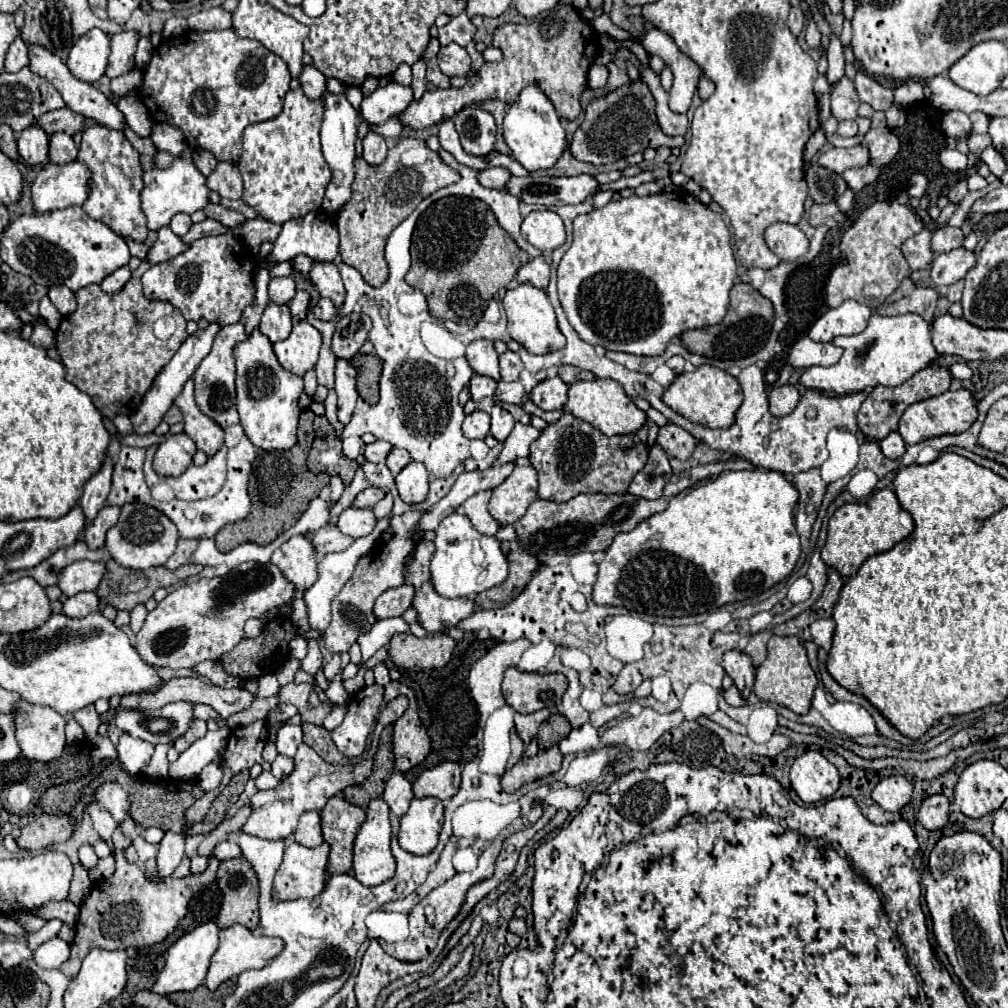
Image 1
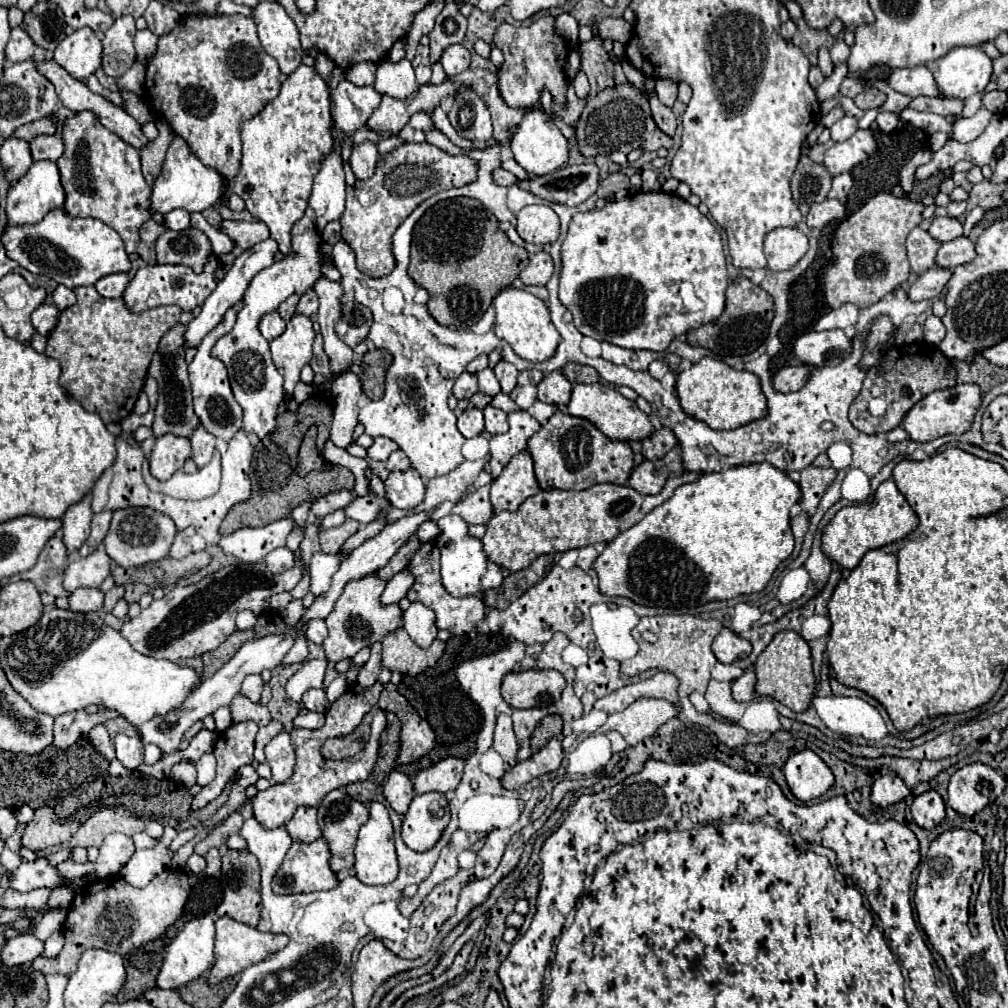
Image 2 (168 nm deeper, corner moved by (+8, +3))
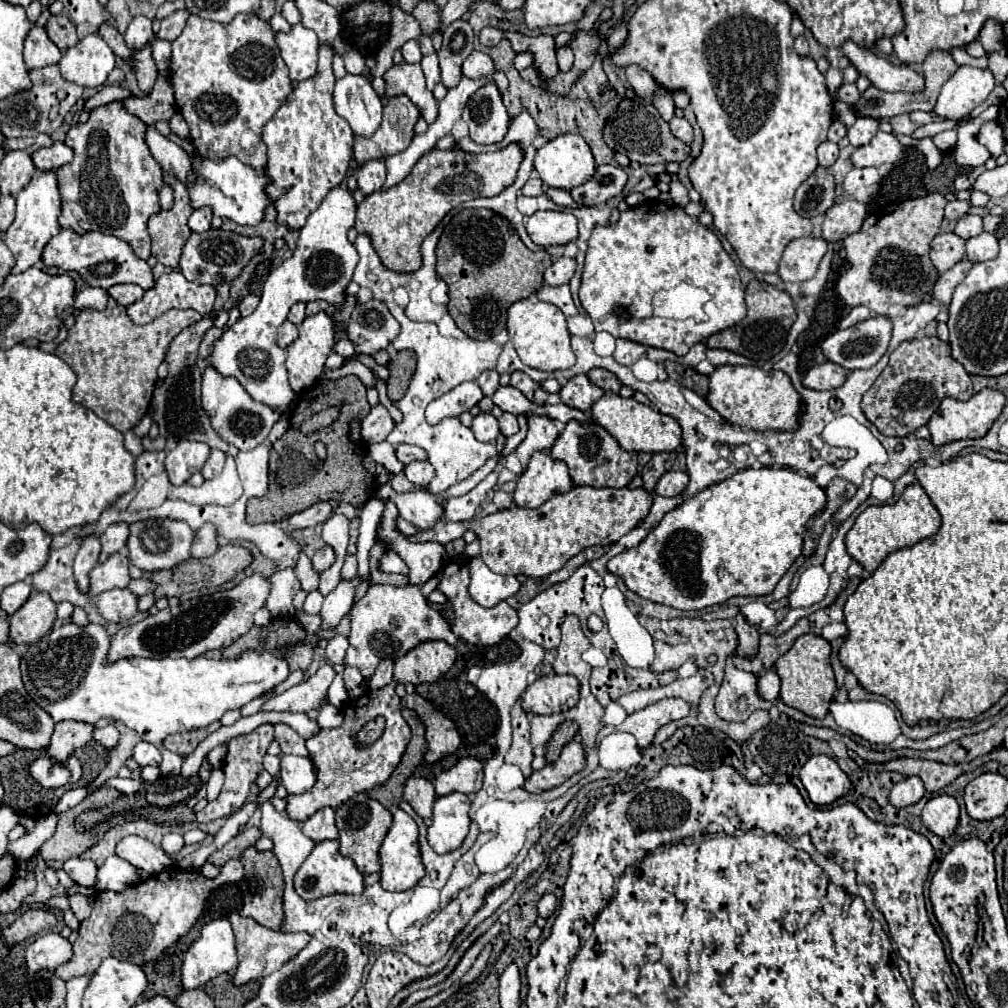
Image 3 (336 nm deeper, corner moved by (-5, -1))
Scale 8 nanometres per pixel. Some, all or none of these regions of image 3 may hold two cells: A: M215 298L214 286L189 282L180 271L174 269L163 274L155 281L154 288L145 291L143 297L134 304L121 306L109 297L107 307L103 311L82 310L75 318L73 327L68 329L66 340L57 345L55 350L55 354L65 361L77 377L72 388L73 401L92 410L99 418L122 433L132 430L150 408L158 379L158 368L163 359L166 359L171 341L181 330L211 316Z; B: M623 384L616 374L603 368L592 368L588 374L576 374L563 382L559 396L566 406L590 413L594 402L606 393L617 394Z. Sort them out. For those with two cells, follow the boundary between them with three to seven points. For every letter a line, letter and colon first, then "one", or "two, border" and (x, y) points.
A: two, border (126, 307), (126, 315), (140, 325), (171, 308), (192, 308), (204, 316)
B: two, border (586, 374), (595, 384), (605, 393)

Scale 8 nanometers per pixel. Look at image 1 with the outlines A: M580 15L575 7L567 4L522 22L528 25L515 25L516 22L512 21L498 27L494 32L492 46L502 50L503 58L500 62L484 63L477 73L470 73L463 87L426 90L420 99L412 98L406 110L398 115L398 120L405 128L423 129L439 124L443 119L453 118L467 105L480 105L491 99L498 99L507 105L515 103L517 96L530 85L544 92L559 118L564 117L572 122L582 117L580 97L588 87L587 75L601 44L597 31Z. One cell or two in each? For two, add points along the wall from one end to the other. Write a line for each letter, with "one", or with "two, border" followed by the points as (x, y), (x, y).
A: one

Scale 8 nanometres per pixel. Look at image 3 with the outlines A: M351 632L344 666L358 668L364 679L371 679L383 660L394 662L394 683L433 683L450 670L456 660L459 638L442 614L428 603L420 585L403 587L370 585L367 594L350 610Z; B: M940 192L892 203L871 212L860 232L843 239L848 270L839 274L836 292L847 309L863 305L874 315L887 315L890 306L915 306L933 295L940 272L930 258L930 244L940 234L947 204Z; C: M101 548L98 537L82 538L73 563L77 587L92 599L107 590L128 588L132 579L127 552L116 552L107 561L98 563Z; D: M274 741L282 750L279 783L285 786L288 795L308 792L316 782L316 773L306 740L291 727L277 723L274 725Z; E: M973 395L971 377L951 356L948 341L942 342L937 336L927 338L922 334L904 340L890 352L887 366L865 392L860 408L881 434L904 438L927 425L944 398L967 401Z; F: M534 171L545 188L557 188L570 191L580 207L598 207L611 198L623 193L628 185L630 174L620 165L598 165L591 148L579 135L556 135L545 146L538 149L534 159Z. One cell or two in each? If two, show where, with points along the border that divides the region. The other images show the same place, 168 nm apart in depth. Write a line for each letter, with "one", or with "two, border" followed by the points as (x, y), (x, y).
A: two, border (455, 647), (441, 639), (424, 641), (401, 655), (394, 663)
B: one
C: two, border (97, 562), (88, 573), (88, 593)
D: two, border (282, 755), (293, 753), (311, 759)
E: one
F: two, border (598, 165), (591, 179), (573, 187), (570, 191)

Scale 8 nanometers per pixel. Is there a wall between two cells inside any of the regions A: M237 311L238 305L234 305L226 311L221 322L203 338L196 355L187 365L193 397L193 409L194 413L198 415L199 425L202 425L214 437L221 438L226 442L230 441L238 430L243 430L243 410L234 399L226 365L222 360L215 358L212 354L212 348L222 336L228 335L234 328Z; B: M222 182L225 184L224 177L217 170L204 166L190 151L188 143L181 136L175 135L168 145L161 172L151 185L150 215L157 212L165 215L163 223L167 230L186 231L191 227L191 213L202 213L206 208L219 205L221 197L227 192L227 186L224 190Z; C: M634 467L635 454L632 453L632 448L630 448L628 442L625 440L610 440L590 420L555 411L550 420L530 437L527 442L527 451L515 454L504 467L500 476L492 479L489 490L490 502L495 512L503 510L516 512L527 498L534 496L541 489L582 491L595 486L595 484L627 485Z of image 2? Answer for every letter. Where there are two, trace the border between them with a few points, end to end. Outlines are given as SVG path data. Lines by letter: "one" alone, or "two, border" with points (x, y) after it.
A: one
B: two, border (190, 213), (185, 209), (176, 207), (164, 214)
C: two, border (527, 450), (531, 457), (533, 473), (540, 489)

